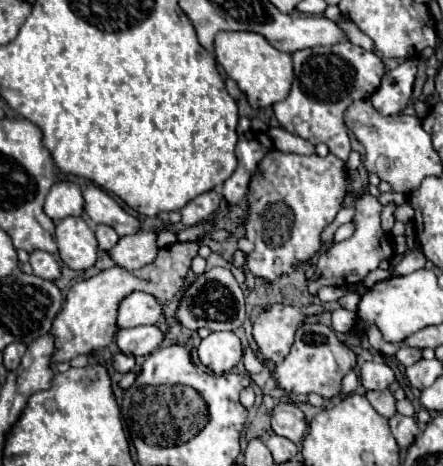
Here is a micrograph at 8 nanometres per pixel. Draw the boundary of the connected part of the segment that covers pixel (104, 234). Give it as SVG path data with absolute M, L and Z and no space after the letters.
M98 224L98 226L94 228L94 232L96 232L96 238L98 238L98 246L100 246L102 250L110 250L110 248L118 242L118 234L116 234L116 230L110 228L110 226Z

